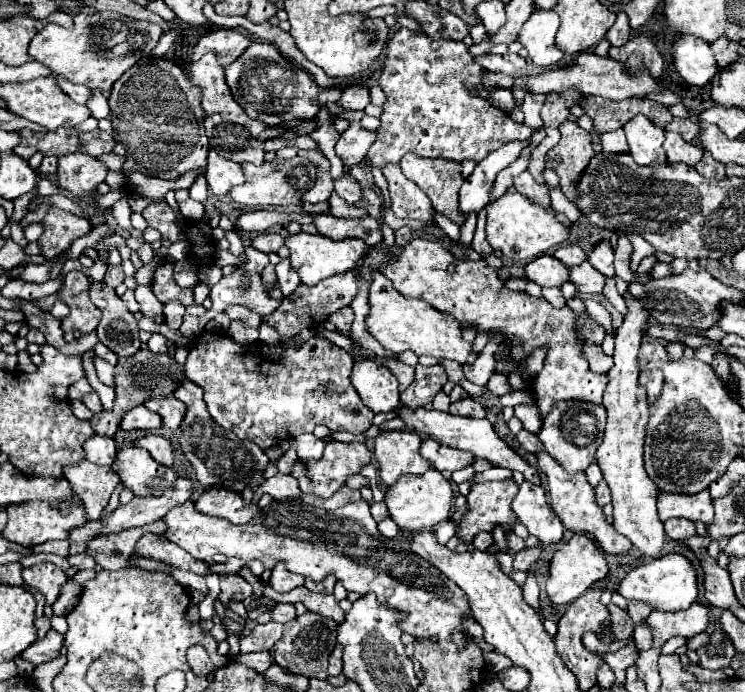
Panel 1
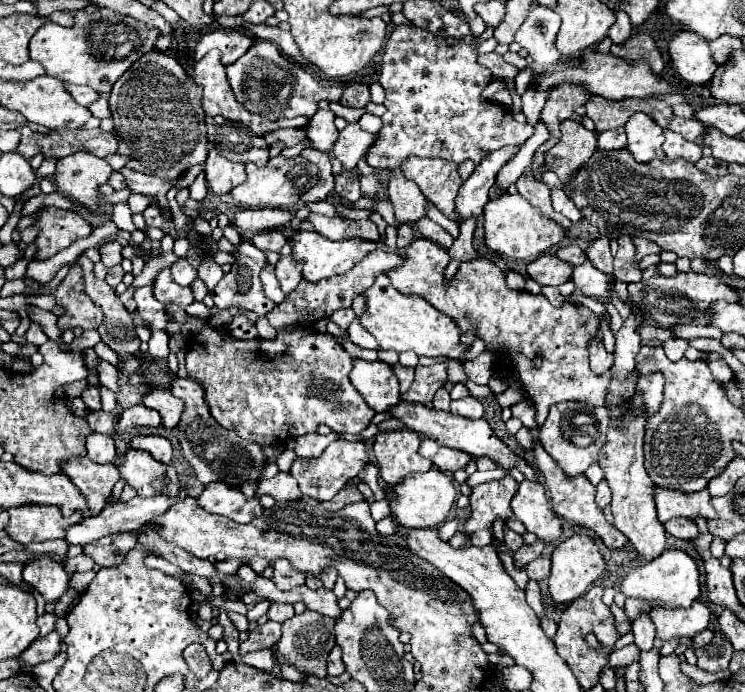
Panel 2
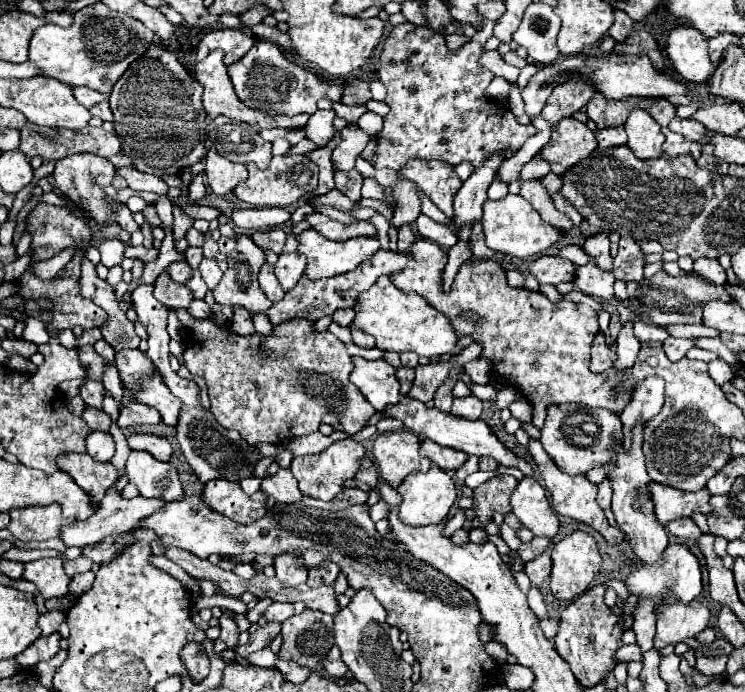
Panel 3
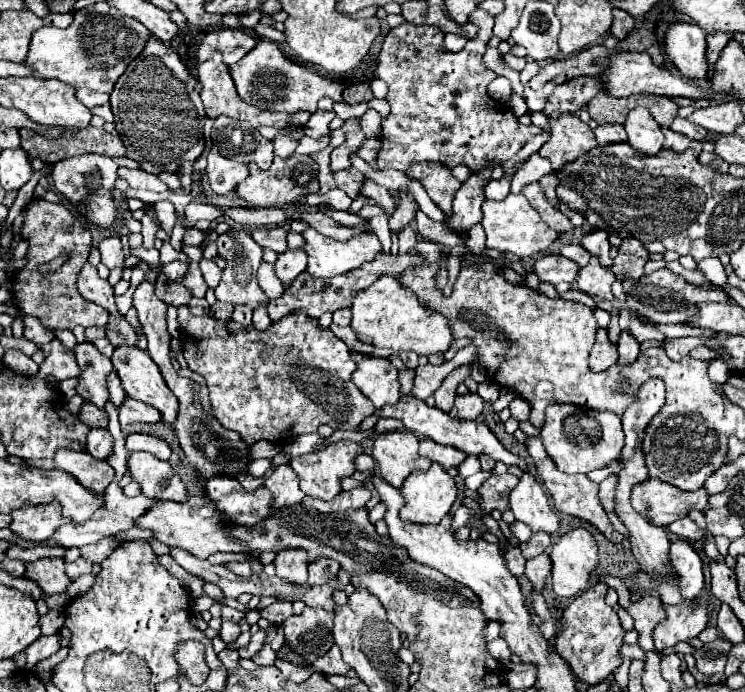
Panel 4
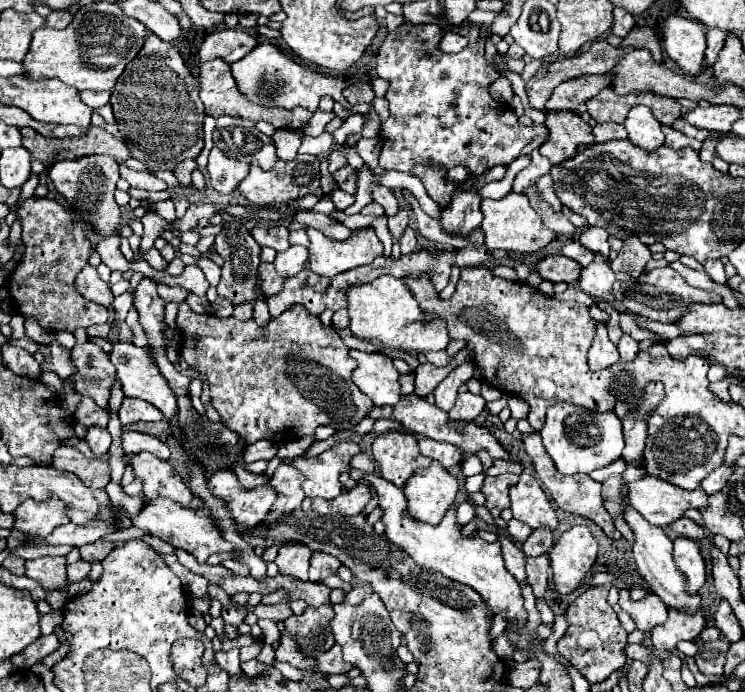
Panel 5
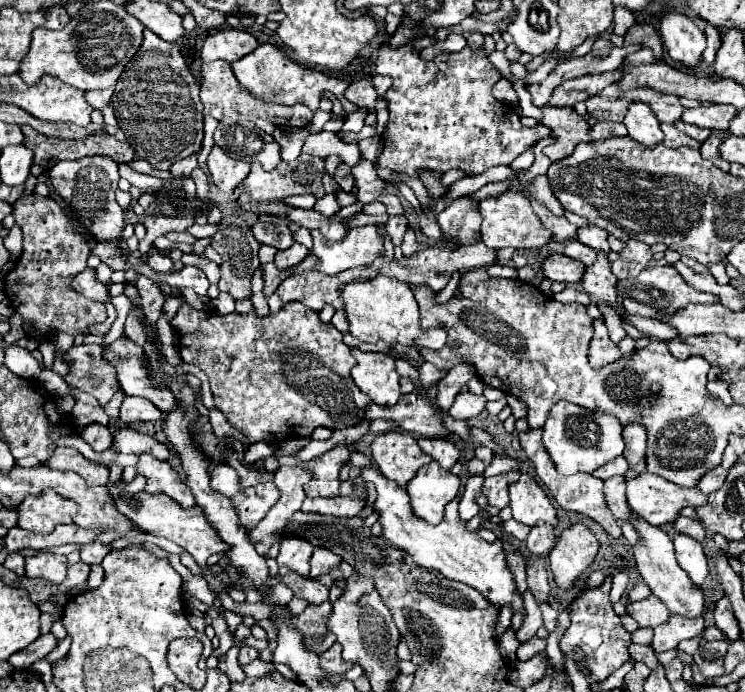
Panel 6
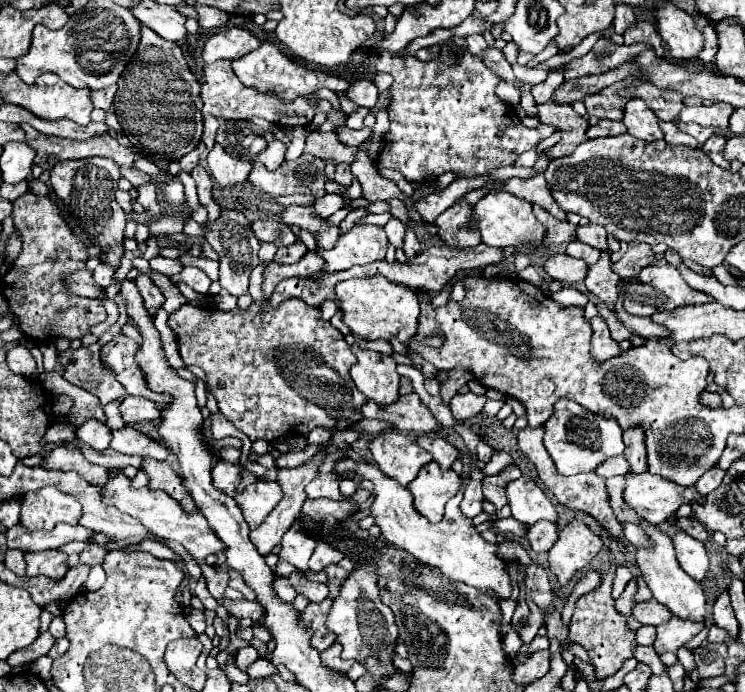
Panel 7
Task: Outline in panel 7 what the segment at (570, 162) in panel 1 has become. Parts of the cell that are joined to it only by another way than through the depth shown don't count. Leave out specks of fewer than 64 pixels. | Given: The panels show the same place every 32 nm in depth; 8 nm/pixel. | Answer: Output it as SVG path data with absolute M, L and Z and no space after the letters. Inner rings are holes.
M548 100L546 104L538 104L536 108L538 108L538 116L536 118L540 122L552 124L552 126L556 126L562 132L562 140L556 146L546 150L548 156L552 156L552 158L568 156L568 154L572 154L572 150L578 144L588 140L588 136L586 136L588 122L580 114L576 114L572 110L572 106Z

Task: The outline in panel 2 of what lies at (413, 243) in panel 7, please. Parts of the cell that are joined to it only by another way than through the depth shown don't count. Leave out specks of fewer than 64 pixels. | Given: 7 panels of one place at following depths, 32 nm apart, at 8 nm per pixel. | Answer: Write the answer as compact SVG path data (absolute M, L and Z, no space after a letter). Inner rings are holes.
M402 224L398 228L398 250L406 250L406 246L410 246L412 240L414 240L414 230L408 224Z

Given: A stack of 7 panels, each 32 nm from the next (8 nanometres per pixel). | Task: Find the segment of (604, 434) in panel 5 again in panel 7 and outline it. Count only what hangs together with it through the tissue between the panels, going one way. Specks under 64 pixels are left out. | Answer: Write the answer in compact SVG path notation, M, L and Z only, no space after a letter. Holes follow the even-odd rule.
M558 400L554 404L554 414L544 424L544 428L546 428L544 446L562 476L574 476L578 472L592 472L602 460L624 452L622 428L618 426L614 418L590 414L586 408L570 400Z

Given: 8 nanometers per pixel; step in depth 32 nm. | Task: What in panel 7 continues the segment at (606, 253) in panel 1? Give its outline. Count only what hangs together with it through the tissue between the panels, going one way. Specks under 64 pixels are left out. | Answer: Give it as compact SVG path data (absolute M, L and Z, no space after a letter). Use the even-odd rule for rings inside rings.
M586 224L586 226L580 226L578 228L578 240L584 242L584 244L590 244L598 250L608 250L608 244L606 244L606 230L602 226L596 226L596 224Z

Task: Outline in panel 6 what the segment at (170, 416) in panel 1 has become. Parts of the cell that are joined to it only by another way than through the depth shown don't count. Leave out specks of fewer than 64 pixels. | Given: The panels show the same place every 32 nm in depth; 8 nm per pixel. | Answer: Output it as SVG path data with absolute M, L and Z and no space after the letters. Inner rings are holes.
M122 336L116 342L104 346L104 358L116 368L118 382L128 396L142 396L154 402L162 412L174 408L174 396L170 390L154 388L152 376L142 364L142 346Z

